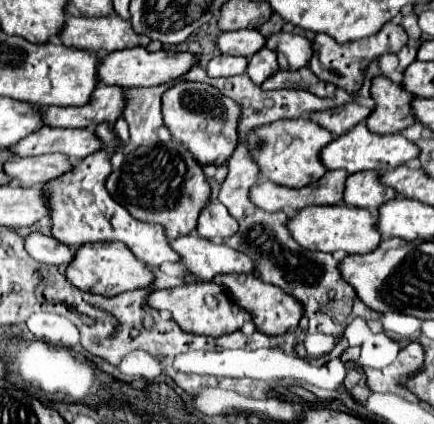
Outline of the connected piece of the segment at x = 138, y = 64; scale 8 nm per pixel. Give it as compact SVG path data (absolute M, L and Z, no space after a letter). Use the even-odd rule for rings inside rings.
M127 48L119 52L109 52L101 58L99 68L97 68L97 78L99 82L105 82L109 86L119 86L119 88L133 88L133 86L159 86L171 80L181 78L191 66L195 66L195 56L187 52L147 52L145 48Z

